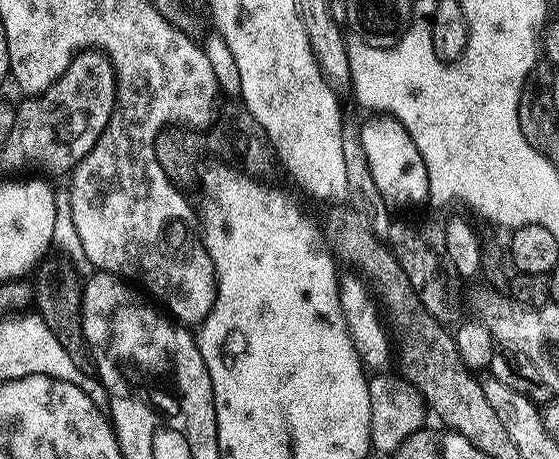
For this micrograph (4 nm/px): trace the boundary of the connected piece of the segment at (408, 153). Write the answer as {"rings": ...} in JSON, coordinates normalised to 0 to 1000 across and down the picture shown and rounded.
{"rings":[[[680,248],[660,257],[664,261],[646,272],[644,285],[651,336],[658,336],[658,362],[665,362],[673,414],[680,414],[691,447],[707,455],[726,453],[732,444],[760,447],[769,434],[766,370],[758,362],[758,344],[751,344],[751,331],[744,327],[744,314],[708,261]]]}

